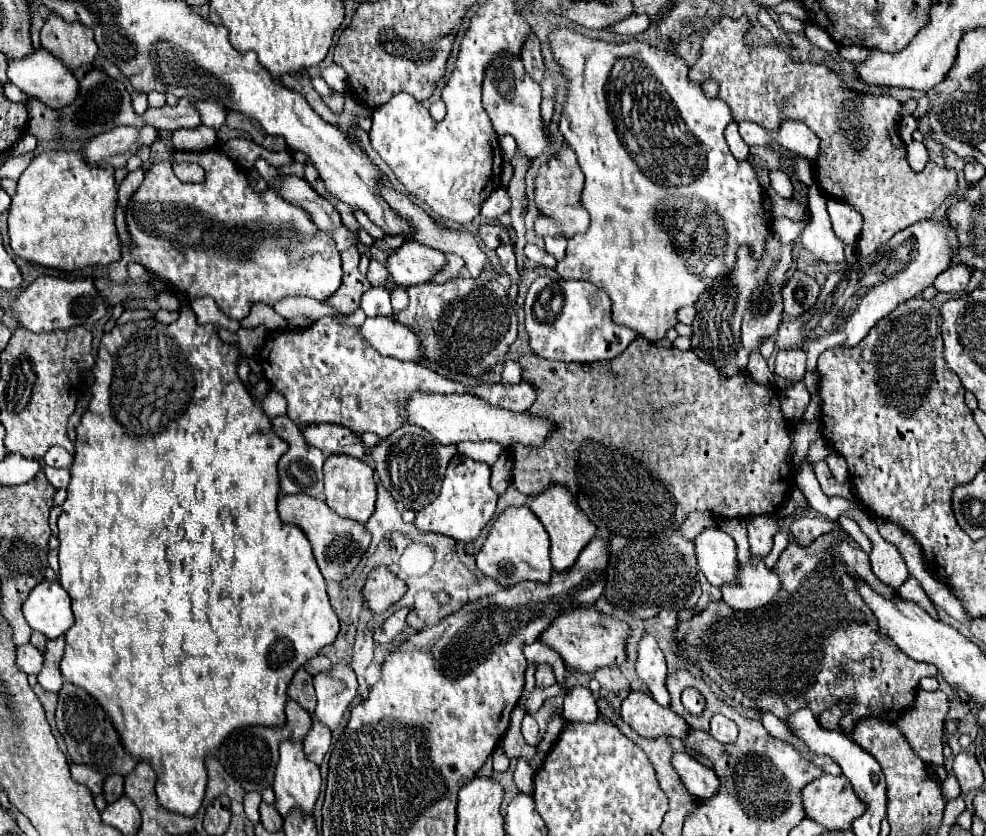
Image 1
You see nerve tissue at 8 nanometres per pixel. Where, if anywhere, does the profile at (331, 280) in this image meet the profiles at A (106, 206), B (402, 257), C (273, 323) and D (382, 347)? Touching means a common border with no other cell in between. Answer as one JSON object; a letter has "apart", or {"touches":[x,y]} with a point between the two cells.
{"A":{"touches":[120,256]},"B":"apart","C":{"touches":[256,304]},"D":"apart"}

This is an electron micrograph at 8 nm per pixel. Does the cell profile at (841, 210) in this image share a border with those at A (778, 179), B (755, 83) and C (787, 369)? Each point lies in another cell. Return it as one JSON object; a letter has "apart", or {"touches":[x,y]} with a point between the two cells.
{"A":"apart","B":{"touches":[851,209]},"C":"apart"}

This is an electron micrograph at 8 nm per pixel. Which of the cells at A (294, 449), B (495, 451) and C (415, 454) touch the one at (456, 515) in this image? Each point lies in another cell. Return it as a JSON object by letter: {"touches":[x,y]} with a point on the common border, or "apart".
{"A":"apart","B":{"touches":[475,460]},"C":{"touches":[440,484]}}

